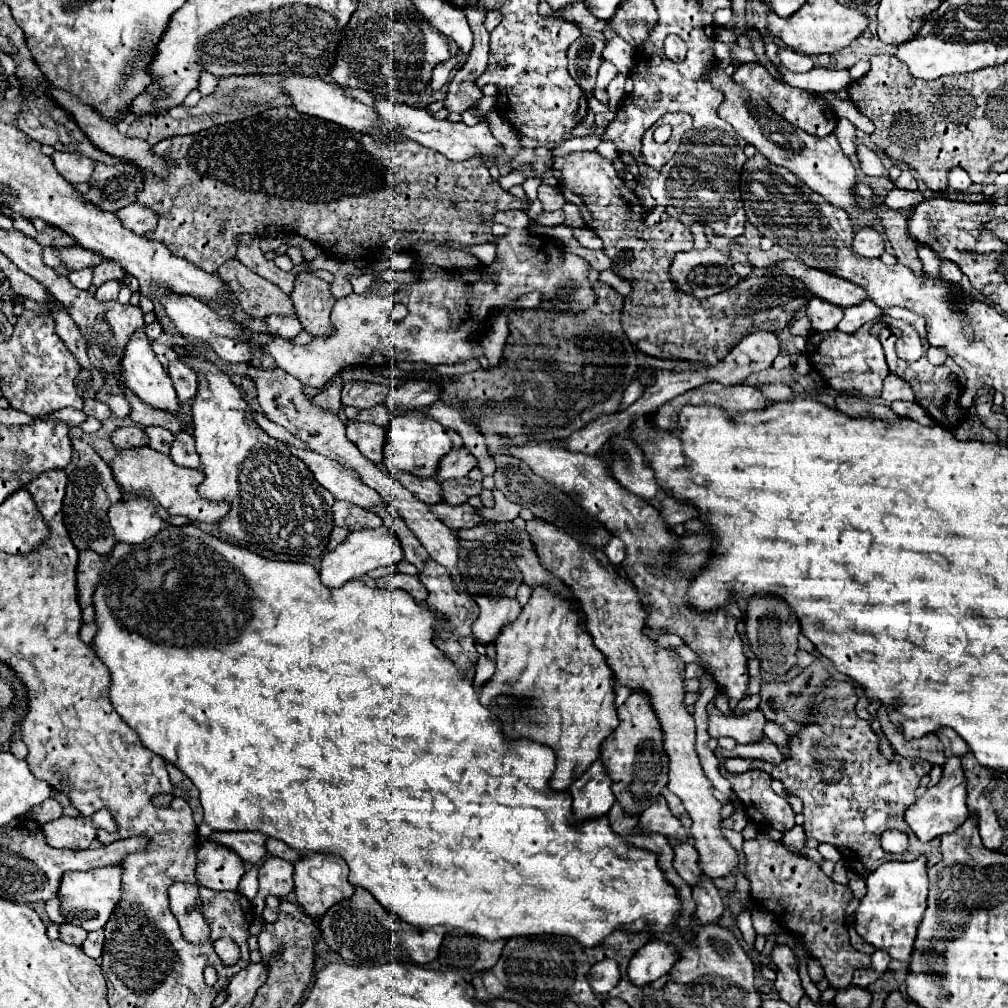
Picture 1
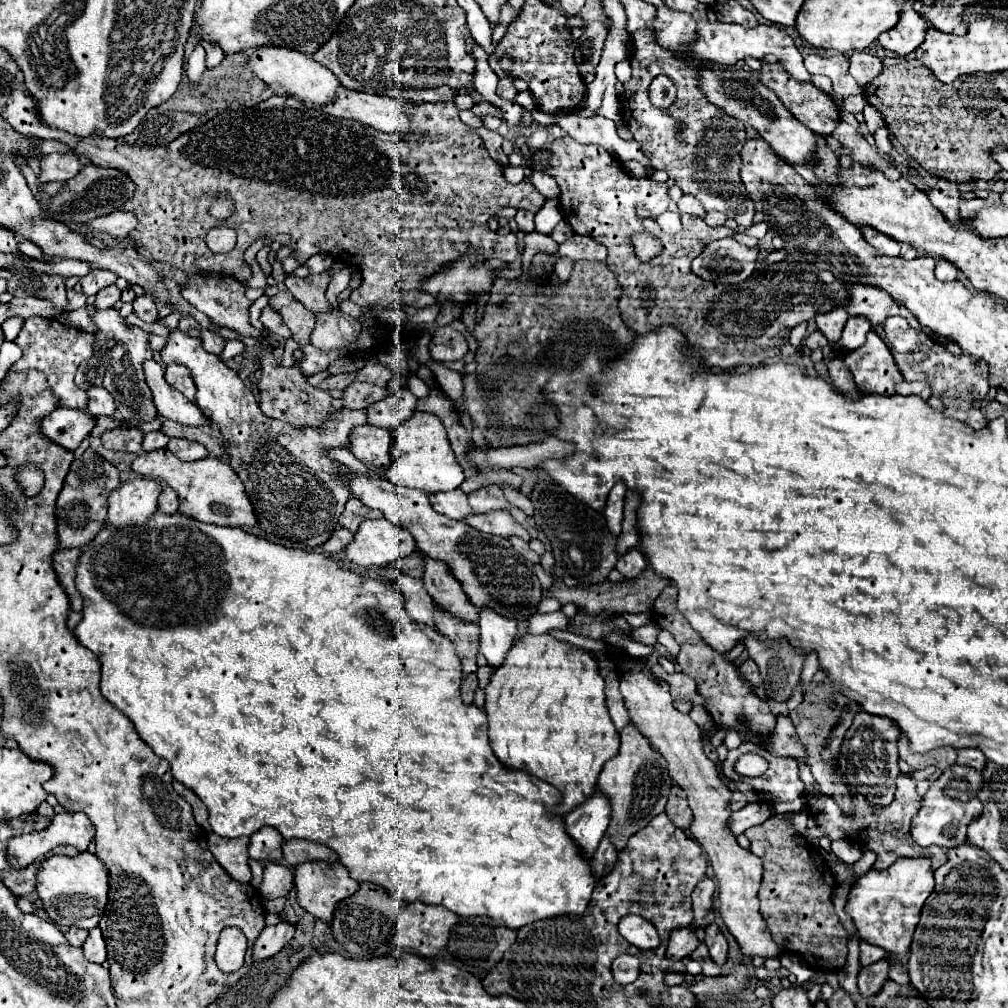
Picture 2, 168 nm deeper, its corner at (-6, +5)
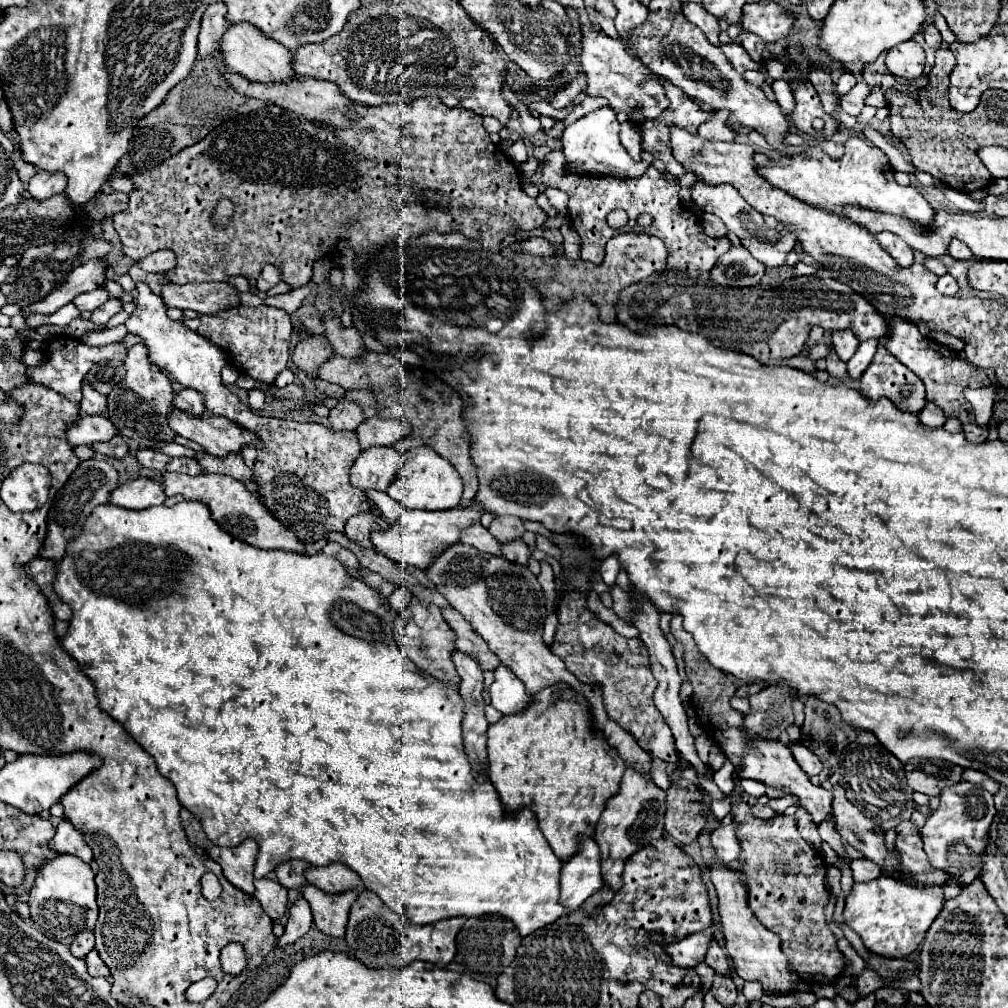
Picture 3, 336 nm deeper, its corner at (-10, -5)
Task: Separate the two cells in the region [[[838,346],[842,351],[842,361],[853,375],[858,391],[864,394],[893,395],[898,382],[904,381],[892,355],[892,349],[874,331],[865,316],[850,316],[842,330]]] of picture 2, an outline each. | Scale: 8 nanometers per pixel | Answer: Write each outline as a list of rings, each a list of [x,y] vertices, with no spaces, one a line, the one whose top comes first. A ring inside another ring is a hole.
[[[850,316],[842,330],[841,339],[838,340],[841,351],[860,348],[870,328],[872,324],[865,316]]]
[[[873,328],[860,348],[842,351],[842,361],[862,394],[893,395],[896,384],[904,381],[892,349]]]

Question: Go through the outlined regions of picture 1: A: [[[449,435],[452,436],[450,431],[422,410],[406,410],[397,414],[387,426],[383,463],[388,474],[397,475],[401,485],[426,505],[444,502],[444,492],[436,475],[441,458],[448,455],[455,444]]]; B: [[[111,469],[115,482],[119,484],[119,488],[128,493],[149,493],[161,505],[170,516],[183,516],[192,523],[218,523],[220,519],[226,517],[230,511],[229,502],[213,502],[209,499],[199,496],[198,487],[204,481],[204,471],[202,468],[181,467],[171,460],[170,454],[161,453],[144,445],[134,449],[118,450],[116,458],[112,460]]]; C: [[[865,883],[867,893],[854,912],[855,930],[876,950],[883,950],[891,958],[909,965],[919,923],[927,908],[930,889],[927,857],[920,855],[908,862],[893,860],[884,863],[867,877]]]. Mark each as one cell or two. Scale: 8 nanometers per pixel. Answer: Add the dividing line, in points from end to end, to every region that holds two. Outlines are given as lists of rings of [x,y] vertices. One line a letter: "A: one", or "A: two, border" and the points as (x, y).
A: two, border (397, 475), (401, 471), (406, 471), (422, 478), (433, 477), (435, 479)
B: one
C: one

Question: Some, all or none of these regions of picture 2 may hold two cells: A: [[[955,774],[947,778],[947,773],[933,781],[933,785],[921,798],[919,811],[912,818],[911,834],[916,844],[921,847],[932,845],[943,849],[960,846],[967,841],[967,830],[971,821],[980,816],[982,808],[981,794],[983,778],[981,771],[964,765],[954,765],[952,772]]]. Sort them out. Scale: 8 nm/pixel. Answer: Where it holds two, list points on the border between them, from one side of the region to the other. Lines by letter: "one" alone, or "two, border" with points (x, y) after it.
A: one

